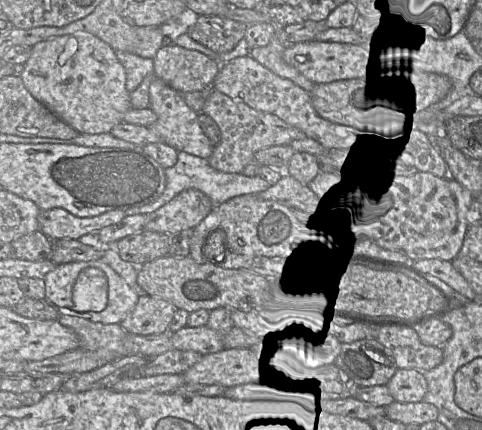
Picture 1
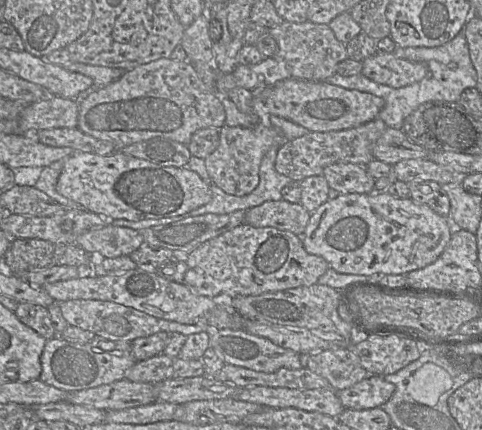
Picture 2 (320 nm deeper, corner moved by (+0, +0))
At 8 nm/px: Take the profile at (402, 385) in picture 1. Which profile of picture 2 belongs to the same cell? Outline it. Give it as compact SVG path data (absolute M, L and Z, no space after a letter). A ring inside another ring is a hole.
M368 375L349 388L335 391L345 409L364 410L382 406L395 392L395 385L380 375Z

